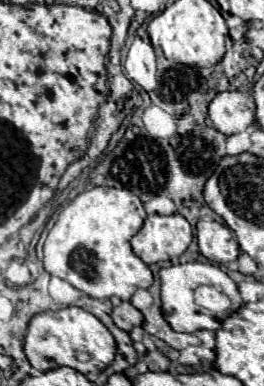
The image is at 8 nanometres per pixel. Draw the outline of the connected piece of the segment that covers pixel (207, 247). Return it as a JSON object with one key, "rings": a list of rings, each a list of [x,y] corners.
{"rings":[[[200,220],[196,230],[198,230],[196,240],[198,240],[200,252],[210,262],[228,264],[238,258],[238,254],[240,254],[238,242],[224,224],[220,224],[216,220]]]}

